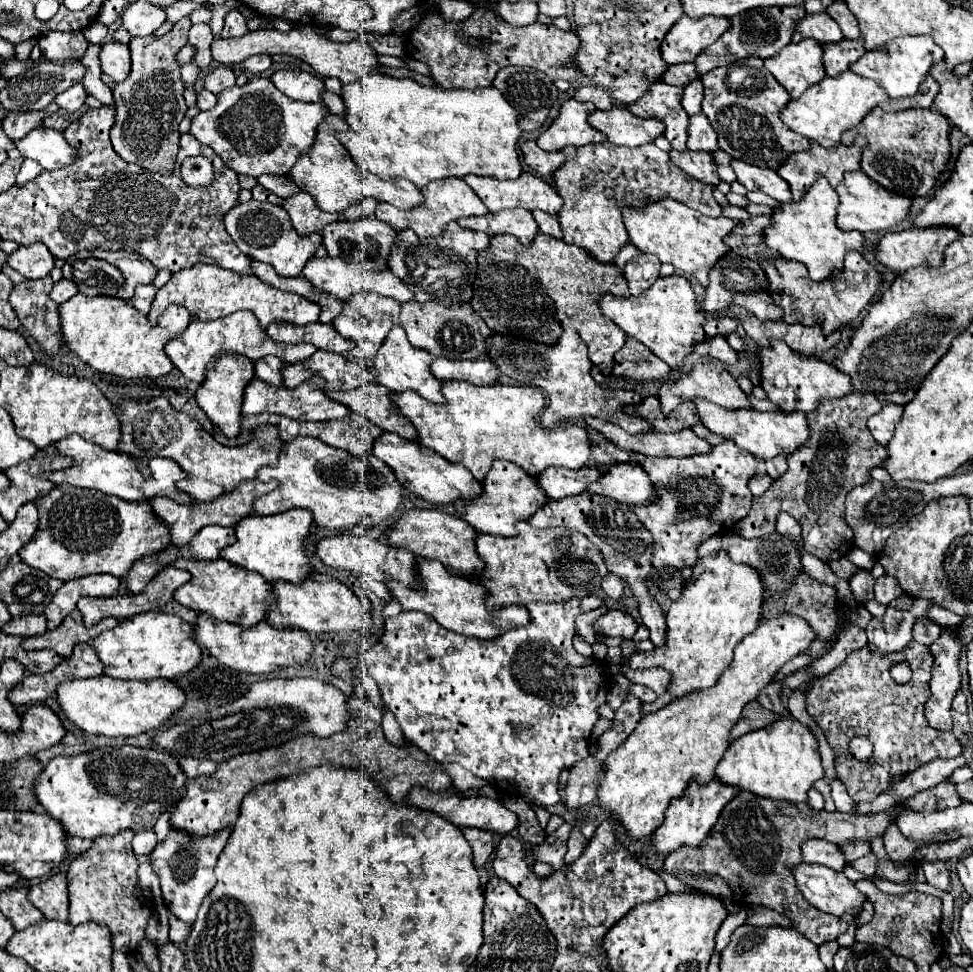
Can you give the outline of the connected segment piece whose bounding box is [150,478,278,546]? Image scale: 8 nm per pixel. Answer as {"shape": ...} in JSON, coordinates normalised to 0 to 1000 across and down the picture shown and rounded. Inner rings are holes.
{"shape":[[[257,494],[257,496],[249,496],[249,500],[245,500],[245,504],[232,508],[232,512],[222,512],[220,516],[199,516],[195,521],[183,519],[177,512],[158,512],[156,525],[160,525],[162,531],[166,531],[169,537],[173,537],[177,541],[177,560],[179,562],[191,562],[199,549],[203,545],[208,545],[214,539],[226,539],[226,541],[243,541],[249,533],[261,529],[261,516],[263,512],[275,508],[277,504],[282,504],[286,500],[286,496],[267,496],[267,494]]]}

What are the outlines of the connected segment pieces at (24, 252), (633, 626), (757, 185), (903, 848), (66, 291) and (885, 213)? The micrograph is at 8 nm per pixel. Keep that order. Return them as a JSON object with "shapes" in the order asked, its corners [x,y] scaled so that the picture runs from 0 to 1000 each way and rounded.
{"shapes":[[[[31,251],[31,253],[21,253],[16,259],[8,263],[8,274],[18,278],[23,284],[29,288],[39,288],[43,284],[49,284],[51,278],[55,276],[55,263],[45,251]]],[[[627,628],[621,634],[617,634],[610,642],[610,646],[621,650],[623,654],[639,654],[639,656],[650,656],[656,644],[658,644],[656,638],[641,628]]],[[[752,167],[750,169],[758,181],[758,187],[767,191],[767,195],[781,195],[793,204],[798,204],[800,208],[814,208],[814,198],[812,198],[812,189],[800,181],[798,175],[789,175],[789,173],[779,173],[779,171],[771,171],[767,167]]],[[[915,846],[909,860],[906,860],[909,872],[917,885],[931,885],[939,879],[939,866],[931,866],[931,862],[925,858],[921,846]]],[[[64,286],[62,290],[55,292],[55,296],[53,296],[53,300],[51,300],[51,307],[53,307],[58,313],[64,313],[64,311],[68,311],[70,307],[74,307],[76,302],[80,302],[80,294],[78,294],[74,288]]],[[[886,175],[882,177],[869,177],[867,185],[859,193],[863,202],[863,212],[861,212],[861,235],[867,239],[882,237],[882,239],[898,239],[898,237],[911,237],[923,233],[933,220],[937,206],[925,200],[919,200],[911,193],[906,193],[902,187],[892,183]]]]}

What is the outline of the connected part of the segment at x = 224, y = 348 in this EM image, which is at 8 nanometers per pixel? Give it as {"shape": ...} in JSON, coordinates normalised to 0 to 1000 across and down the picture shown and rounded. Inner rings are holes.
{"shape":[[[245,319],[236,325],[230,325],[226,329],[218,329],[218,331],[206,331],[199,329],[195,331],[195,335],[191,337],[189,344],[185,344],[183,348],[175,350],[171,354],[171,364],[177,370],[177,374],[197,393],[208,395],[208,391],[212,389],[212,379],[214,374],[224,368],[228,362],[240,362],[240,364],[249,364],[253,368],[257,368],[259,372],[282,364],[286,366],[292,374],[306,374],[314,368],[319,368],[325,362],[325,356],[319,354],[290,354],[290,352],[282,352],[273,346],[273,342],[265,335],[261,323],[257,323],[257,319]]]}

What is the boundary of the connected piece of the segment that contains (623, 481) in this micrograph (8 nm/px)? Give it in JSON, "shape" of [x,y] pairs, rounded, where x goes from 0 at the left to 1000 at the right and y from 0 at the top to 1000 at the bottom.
{"shape":[[[645,475],[631,477],[606,504],[647,521],[666,521],[676,514],[676,506],[662,481]]]}

